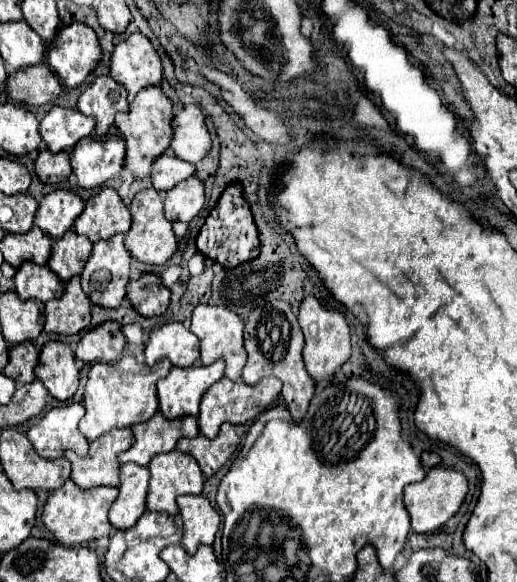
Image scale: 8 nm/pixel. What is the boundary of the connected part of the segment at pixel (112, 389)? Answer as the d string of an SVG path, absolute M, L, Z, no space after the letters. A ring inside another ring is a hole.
M133 356L121 358L117 362L101 362L91 366L83 394L85 416L79 422L79 432L87 440L97 440L101 434L113 428L131 428L135 424L147 422L157 412L155 384L159 380L159 374L163 378L169 374L169 370L171 370L169 360L159 360L159 364L147 368Z

